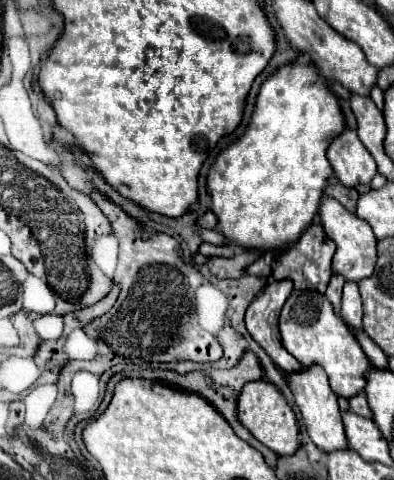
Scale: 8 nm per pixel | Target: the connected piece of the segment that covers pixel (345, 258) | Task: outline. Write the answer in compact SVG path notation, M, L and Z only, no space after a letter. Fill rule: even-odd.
M323 198L321 208L319 208L319 218L321 218L321 226L325 230L325 234L337 244L337 252L333 256L333 272L345 276L345 280L353 280L359 282L367 276L371 276L375 262L377 262L377 238L373 236L373 230L369 226L367 220L359 220L357 214L351 214L349 210L343 210L343 206L339 206L339 202L335 202L335 198Z

